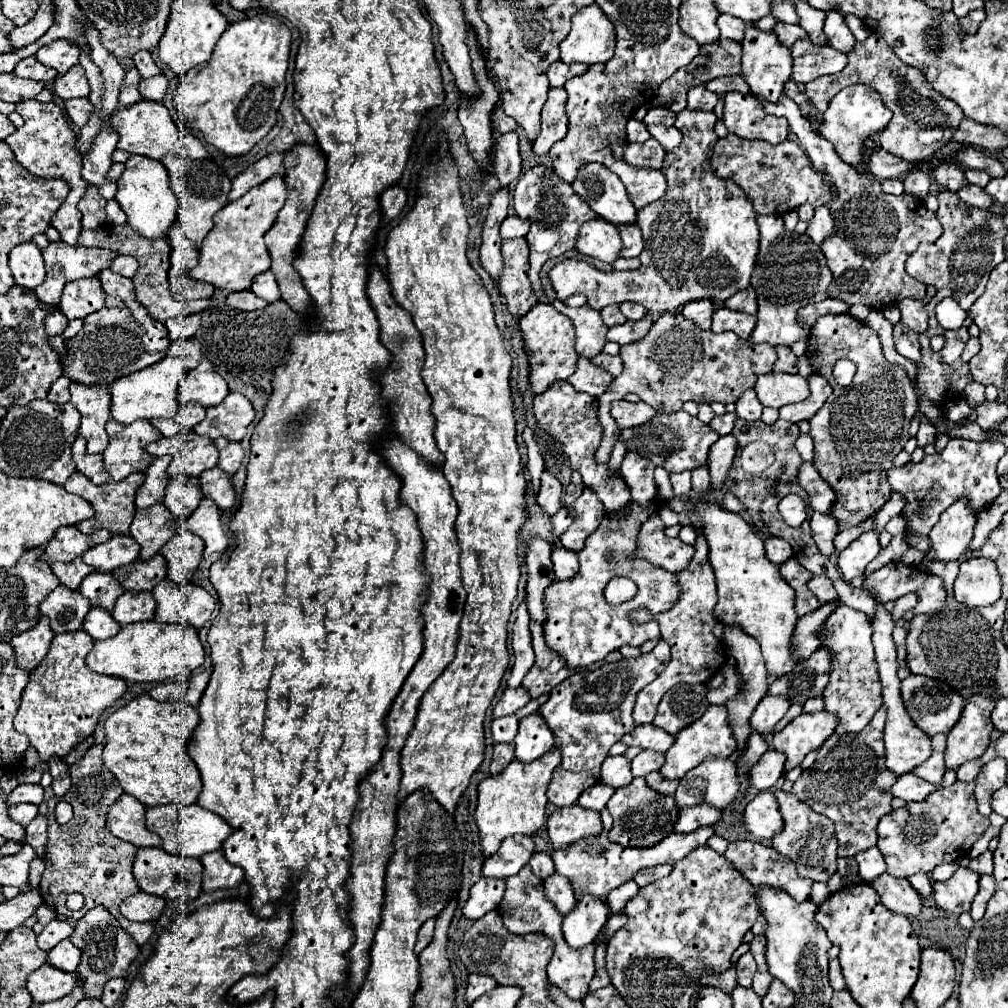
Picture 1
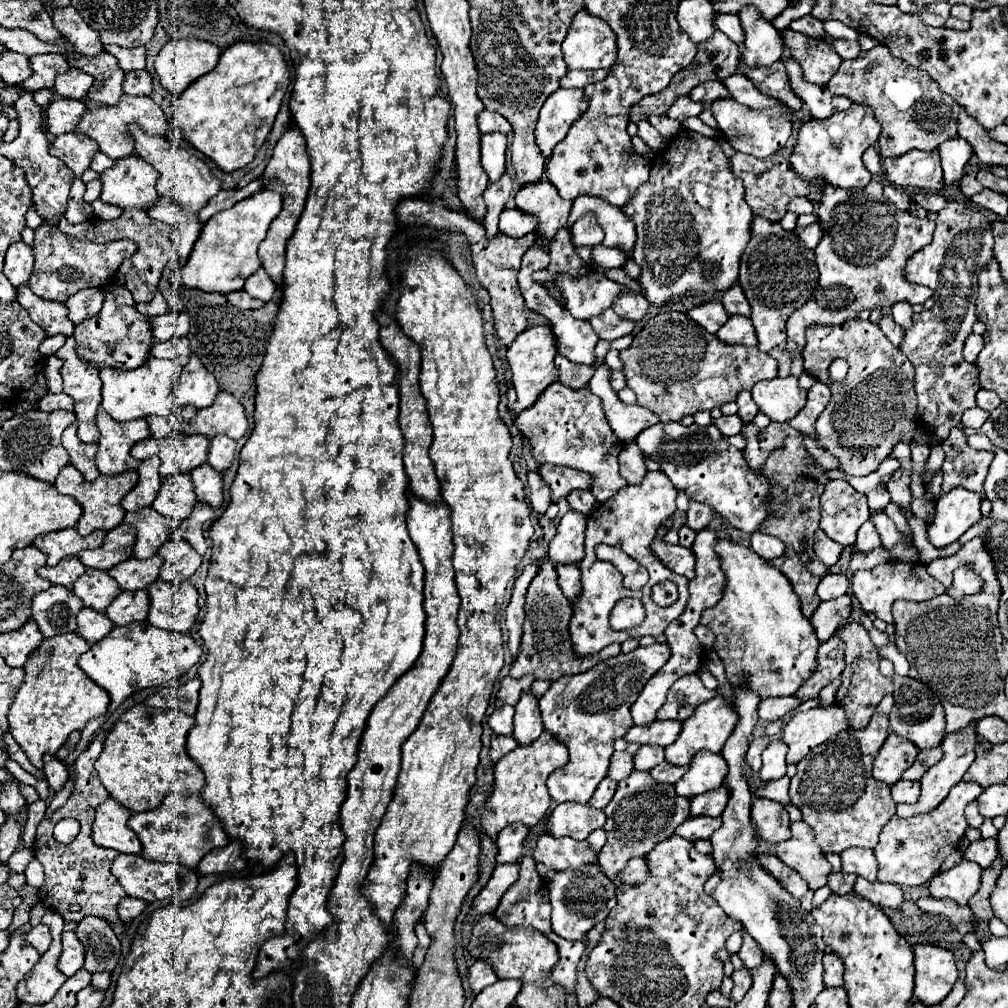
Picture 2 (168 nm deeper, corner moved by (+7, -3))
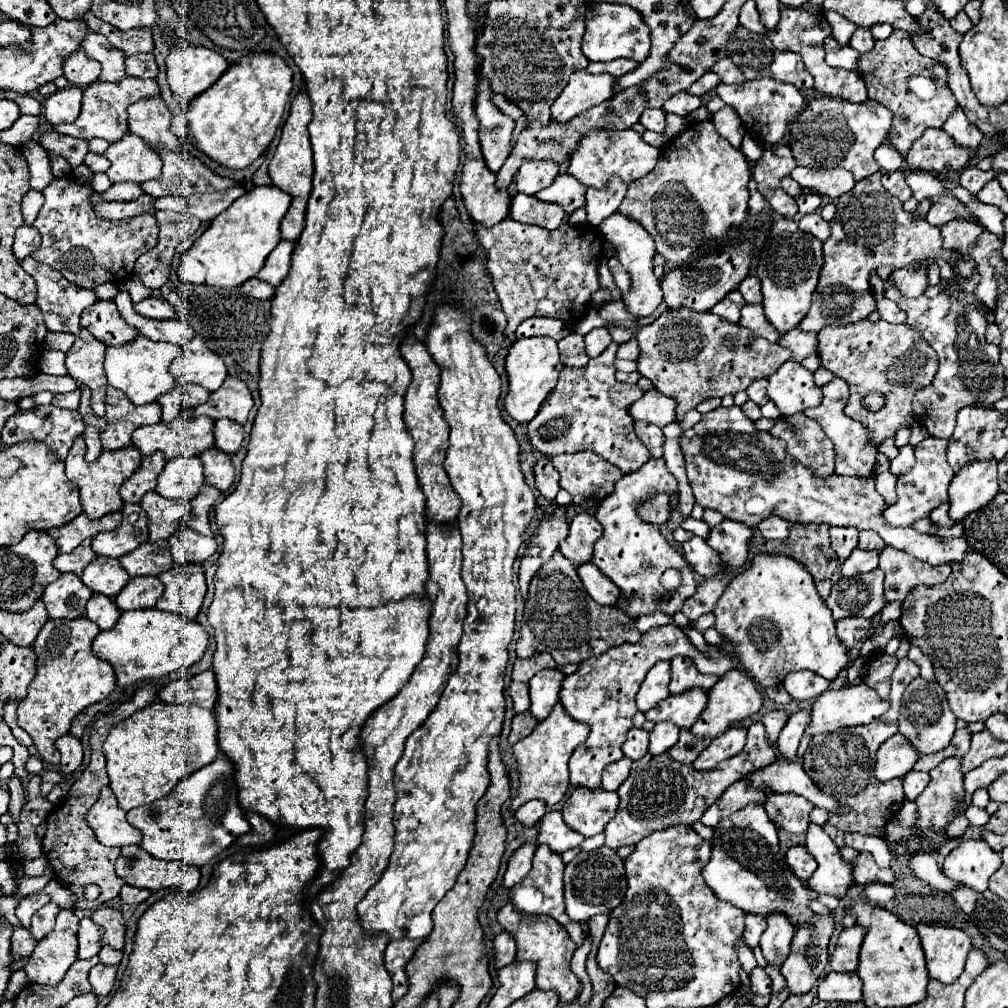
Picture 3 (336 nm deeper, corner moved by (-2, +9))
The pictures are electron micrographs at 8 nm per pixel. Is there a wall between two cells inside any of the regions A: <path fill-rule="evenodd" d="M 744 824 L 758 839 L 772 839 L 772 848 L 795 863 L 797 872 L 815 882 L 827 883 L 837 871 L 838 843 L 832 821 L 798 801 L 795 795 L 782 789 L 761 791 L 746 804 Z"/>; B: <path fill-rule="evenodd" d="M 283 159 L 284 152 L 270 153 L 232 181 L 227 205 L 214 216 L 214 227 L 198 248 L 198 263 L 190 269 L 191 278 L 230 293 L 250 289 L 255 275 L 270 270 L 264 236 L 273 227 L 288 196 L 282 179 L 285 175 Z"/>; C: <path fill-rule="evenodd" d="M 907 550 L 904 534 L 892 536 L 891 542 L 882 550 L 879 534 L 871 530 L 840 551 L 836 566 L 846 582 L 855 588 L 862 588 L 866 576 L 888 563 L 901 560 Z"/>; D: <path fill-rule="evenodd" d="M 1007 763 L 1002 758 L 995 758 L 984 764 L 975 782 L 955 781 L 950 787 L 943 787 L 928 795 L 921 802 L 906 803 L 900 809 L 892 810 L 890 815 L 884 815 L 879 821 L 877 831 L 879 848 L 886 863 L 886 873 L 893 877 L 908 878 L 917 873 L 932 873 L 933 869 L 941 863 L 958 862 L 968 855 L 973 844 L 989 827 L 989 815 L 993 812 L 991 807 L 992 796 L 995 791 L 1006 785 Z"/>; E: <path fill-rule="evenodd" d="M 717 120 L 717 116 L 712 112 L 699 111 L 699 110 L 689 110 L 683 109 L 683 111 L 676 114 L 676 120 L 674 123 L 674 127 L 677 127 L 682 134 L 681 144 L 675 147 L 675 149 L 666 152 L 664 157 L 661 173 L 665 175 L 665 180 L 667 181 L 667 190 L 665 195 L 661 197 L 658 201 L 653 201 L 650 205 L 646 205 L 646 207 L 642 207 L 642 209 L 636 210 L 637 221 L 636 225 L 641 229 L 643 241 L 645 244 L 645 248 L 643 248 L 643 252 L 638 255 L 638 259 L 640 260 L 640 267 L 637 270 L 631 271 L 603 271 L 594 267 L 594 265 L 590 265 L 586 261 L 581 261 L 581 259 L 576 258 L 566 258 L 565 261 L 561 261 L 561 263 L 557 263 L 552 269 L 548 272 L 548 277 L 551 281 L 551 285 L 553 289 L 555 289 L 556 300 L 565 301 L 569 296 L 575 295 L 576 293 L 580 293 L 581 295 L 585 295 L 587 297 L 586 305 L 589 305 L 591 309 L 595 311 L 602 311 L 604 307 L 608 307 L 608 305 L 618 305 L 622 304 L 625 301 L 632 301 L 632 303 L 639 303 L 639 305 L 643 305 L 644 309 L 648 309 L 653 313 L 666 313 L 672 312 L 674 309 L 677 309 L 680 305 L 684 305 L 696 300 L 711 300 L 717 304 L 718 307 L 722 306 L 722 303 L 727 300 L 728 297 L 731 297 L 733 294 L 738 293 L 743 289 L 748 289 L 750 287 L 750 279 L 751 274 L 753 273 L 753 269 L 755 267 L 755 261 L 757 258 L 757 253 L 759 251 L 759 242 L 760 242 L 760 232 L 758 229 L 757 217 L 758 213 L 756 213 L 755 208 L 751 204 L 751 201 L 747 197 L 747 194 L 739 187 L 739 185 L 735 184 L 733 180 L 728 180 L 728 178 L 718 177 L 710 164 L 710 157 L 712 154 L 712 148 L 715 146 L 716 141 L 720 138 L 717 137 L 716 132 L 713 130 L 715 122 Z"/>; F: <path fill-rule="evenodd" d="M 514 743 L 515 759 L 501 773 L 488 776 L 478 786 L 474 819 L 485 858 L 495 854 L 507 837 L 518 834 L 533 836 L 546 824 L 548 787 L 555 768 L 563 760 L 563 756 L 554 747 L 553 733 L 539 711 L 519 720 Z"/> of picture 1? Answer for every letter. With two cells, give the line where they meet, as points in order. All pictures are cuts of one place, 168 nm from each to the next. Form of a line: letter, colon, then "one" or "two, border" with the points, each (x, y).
A: two, border (774, 793), (782, 817), (783, 827), (772, 839)
B: two, border (281, 178), (273, 175), (253, 186), (245, 194), (228, 202)
C: two, border (882, 550), (866, 565), (864, 571), (850, 582)
D: two, border (975, 782), (973, 795), (976, 807), (987, 818)
E: one
F: two, border (553, 747), (529, 762), (515, 758)

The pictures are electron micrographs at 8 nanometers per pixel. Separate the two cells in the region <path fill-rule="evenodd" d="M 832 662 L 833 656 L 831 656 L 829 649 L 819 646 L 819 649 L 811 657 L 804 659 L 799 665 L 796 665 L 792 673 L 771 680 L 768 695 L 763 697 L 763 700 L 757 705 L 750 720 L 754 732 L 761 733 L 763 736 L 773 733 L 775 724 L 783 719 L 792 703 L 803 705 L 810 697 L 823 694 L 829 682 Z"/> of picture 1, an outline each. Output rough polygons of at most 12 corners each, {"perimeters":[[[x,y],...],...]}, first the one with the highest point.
{"perimeters":[[[819,646],[792,673],[771,680],[768,694],[803,705],[824,693],[833,656]],[[787,696],[763,697],[750,720],[754,732],[773,733],[791,705]]]}

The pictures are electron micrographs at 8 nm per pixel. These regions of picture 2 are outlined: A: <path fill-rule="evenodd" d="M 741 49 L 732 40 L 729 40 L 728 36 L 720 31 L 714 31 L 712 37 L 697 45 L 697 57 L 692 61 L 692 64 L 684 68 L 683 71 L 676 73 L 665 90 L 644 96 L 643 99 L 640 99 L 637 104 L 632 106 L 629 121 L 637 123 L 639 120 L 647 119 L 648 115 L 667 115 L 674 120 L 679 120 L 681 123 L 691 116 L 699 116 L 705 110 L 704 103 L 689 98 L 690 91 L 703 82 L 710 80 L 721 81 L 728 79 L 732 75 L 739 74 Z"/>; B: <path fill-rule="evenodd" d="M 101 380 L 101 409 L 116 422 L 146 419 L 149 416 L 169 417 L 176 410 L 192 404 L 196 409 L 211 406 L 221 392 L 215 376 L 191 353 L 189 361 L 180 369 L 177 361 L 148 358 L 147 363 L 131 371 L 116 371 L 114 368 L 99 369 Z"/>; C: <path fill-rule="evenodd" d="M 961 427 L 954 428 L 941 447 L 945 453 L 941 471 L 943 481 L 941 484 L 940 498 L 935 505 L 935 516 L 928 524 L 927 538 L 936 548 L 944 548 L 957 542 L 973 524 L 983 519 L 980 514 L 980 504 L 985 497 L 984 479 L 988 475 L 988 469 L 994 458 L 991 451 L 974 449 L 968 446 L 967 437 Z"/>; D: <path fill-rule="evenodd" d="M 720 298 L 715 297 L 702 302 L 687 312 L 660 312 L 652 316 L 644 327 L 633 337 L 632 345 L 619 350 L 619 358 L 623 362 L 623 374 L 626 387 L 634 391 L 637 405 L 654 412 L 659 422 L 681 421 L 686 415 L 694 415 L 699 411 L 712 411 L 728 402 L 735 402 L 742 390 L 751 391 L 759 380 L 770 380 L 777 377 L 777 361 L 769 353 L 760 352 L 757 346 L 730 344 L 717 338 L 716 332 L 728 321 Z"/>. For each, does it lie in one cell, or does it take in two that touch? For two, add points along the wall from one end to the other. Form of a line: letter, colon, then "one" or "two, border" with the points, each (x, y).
A: two, border (688, 95), (682, 95), (667, 110), (667, 114)
B: two, border (180, 369), (172, 389), (174, 401), (178, 408)
C: two, border (940, 497), (950, 489), (958, 486), (966, 487), (983, 497)
D: two, border (684, 313), (699, 324), (714, 335)

